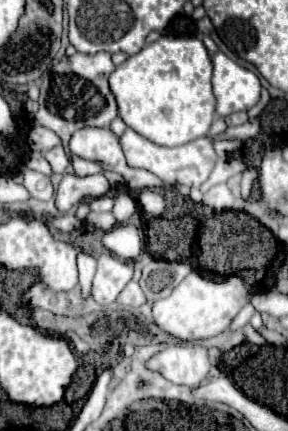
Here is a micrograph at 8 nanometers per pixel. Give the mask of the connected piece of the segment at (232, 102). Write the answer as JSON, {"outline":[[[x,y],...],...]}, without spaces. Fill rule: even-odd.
{"outline":[[[222,51],[212,55],[212,87],[216,95],[216,113],[226,117],[236,111],[252,109],[260,99],[260,79],[242,65],[228,59]]]}

